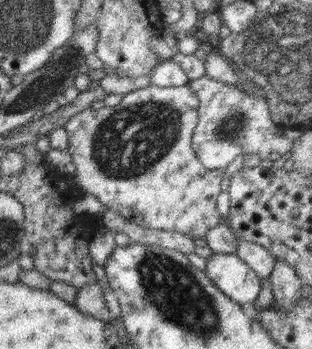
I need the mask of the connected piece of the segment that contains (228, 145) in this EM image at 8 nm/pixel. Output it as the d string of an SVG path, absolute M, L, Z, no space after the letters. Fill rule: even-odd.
M206 76L188 85L198 96L200 106L191 145L207 170L225 170L239 154L255 154L260 160L278 160L293 147L292 139L277 133L281 126L273 121L266 98L253 88L241 89Z

